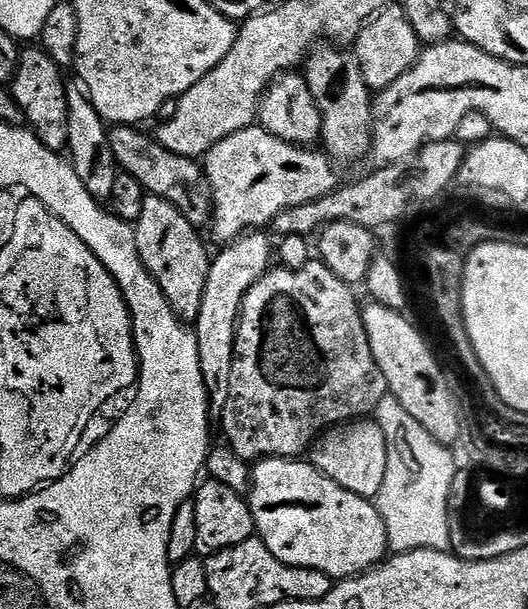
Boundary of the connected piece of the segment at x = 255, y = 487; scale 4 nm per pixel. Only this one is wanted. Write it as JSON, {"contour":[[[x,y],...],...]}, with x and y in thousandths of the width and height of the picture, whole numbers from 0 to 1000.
{"contour":[[[515,752],[489,757],[475,778],[472,826],[483,852],[489,885],[517,903],[532,923],[557,933],[608,936],[629,949],[678,946],[682,939],[701,939],[712,926],[735,911],[733,872],[716,833],[697,816],[678,814],[631,791],[612,775],[602,775],[597,764],[566,752],[532,755]]]}

